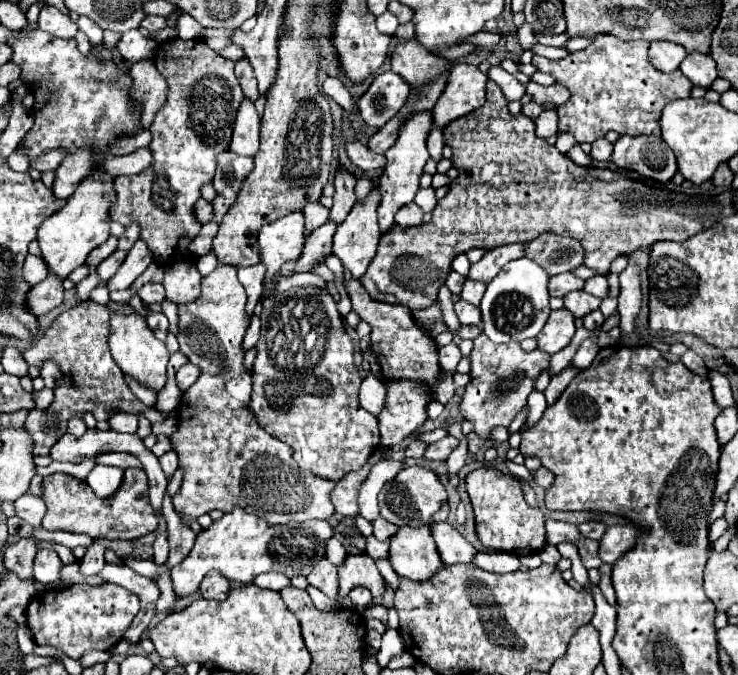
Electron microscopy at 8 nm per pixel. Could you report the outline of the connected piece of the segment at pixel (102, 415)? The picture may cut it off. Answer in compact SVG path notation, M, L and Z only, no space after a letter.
M91 299L61 313L53 325L45 331L45 335L25 351L25 361L29 365L37 365L45 359L53 359L61 373L63 381L55 389L55 399L47 409L31 409L25 421L25 431L33 437L33 455L49 455L49 449L57 439L65 435L67 419L71 415L81 417L85 411L91 411L97 421L109 419L113 411L129 411L129 413L145 413L151 423L159 423L171 417L171 413L163 415L155 407L147 409L125 385L121 369L113 361L107 345L109 335L109 309L93 303Z

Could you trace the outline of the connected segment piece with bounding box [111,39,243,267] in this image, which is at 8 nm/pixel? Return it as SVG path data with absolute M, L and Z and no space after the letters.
M177 39L177 43L169 41L157 49L155 67L165 77L169 93L167 93L167 105L157 113L153 125L149 127L153 135L149 149L153 151L155 161L149 167L149 171L145 171L141 177L121 175L115 179L117 201L115 207L111 207L111 217L121 225L137 221L141 225L141 241L147 243L149 251L153 253L153 261L163 263L163 267L173 265L177 261L195 259L189 251L189 243L201 231L201 223L195 215L195 203L201 199L201 187L211 183L211 175L215 171L215 155L229 147L235 113L243 99L241 85L233 73L233 65L235 63L231 59L213 53L203 39L191 39L191 41Z

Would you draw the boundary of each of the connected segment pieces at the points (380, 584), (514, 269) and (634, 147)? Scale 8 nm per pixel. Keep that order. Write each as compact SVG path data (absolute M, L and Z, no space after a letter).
M367 553L347 555L339 569L339 601L343 601L355 585L367 587L373 597L383 595L385 581L375 567L375 561Z
M517 259L509 261L505 269L487 285L487 291L481 299L481 327L483 333L497 345L509 341L523 341L535 337L547 317L549 317L549 293L547 293L547 279L549 275L531 259Z
M629 137L617 139L611 159L619 169L639 171L643 177L667 183L675 171L675 155L661 137Z

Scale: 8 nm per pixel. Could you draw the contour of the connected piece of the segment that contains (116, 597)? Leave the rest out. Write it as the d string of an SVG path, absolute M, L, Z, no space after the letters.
M71 585L65 589L47 589L27 605L27 627L37 645L61 649L71 659L81 659L89 649L109 651L121 641L127 627L139 611L137 595L119 585Z

